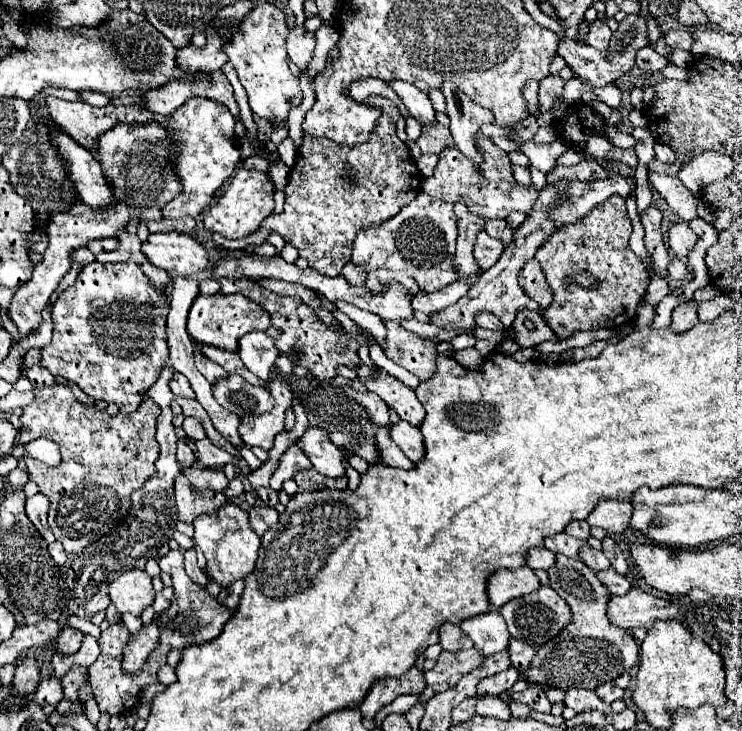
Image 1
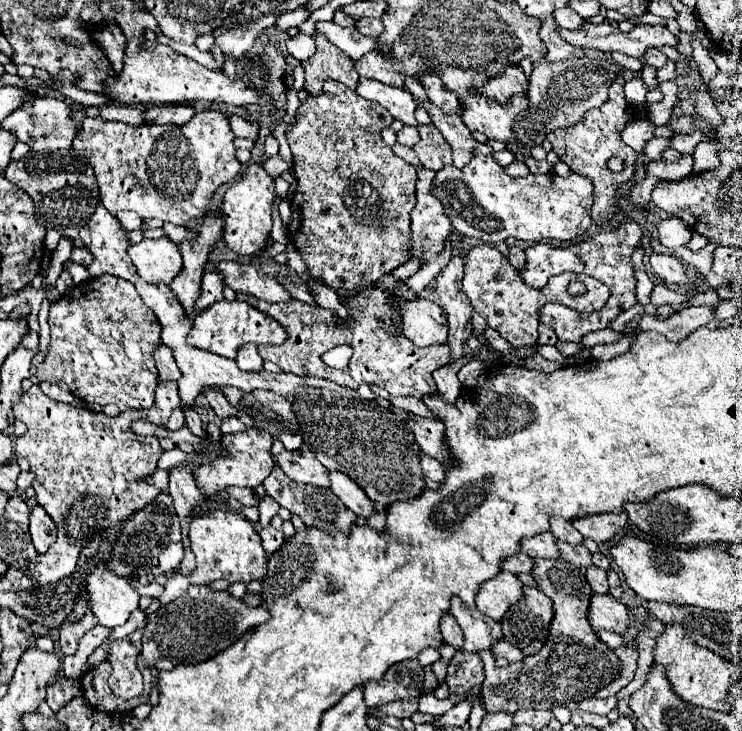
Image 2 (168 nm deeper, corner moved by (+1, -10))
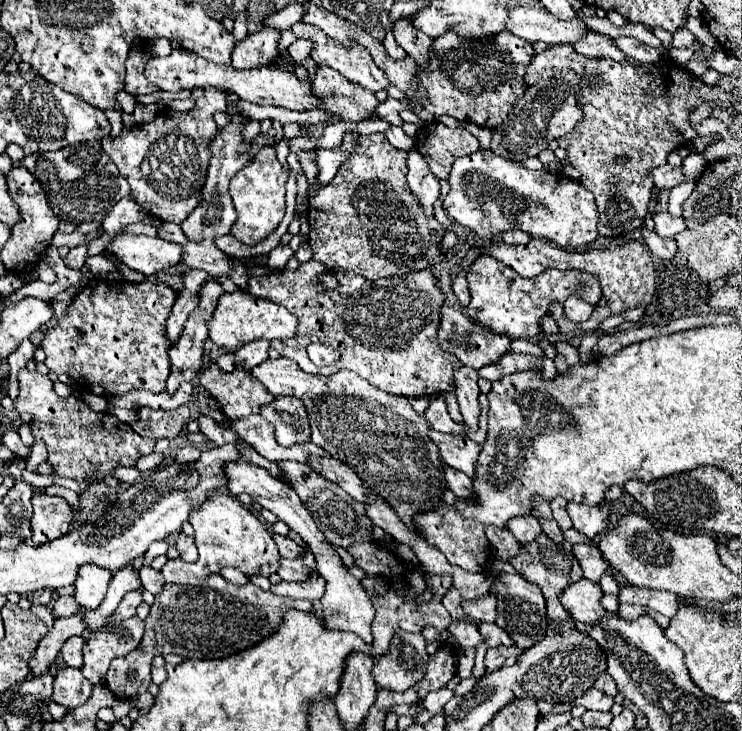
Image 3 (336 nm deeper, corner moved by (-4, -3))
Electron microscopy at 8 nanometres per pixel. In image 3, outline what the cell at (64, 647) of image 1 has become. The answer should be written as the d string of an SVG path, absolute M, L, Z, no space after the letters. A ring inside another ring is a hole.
M142 588L128 592L128 594L124 596L124 600L120 602L118 610L114 612L114 616L110 616L110 618L108 618L108 622L118 624L118 622L122 622L122 620L126 620L126 618L136 616L136 608L138 608L138 604L142 602L142 592L144 592Z

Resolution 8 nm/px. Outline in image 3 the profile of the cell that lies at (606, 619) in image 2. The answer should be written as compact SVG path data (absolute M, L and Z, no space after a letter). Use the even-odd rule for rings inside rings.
M590 580L572 582L560 594L560 602L564 602L564 608L566 612L570 612L572 620L584 624L594 624L608 614L602 608L600 600L602 600L602 588Z

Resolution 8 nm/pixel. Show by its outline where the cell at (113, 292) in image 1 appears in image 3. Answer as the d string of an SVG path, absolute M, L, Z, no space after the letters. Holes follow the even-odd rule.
M146 278L140 284L92 280L84 286L74 302L68 306L68 314L58 320L56 328L44 332L40 348L46 352L44 364L54 374L70 376L82 392L94 392L98 396L122 396L130 390L164 392L164 384L170 372L168 348L172 342L166 338L166 318L174 306L176 292L168 284L156 284L156 278Z

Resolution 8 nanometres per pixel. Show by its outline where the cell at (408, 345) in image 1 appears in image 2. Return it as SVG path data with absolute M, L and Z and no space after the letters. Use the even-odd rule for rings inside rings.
M363 289L361 293L353 295L349 299L349 319L341 321L333 311L321 309L321 307L311 307L303 301L289 301L289 303L267 303L261 299L255 299L253 295L237 293L239 301L249 303L251 307L257 307L265 315L273 317L279 325L285 327L289 339L281 345L259 345L259 354L265 361L277 363L285 373L293 375L309 375L309 377L321 377L335 381L343 387L357 389L361 383L369 383L375 387L385 389L389 395L399 397L399 395L413 395L421 399L427 393L437 393L437 385L433 381L433 371L439 369L441 365L449 363L451 349L445 345L435 345L435 347L415 347L407 337L403 337L397 327L391 323L393 313L391 313L391 295L381 291L381 289ZM347 343L353 347L353 357L349 361L349 367L343 371L331 369L321 361L321 355L335 347Z

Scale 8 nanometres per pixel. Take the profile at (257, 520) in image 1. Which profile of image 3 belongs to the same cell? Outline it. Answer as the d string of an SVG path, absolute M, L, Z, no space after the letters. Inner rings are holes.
M274 534L274 542L278 544L278 550L280 550L282 558L300 558L302 556L302 548L296 542L292 542L290 538Z

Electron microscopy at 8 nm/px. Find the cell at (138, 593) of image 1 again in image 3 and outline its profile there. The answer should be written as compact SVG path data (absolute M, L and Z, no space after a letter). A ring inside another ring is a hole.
M82 564L74 582L74 600L84 608L98 608L98 604L106 596L106 588L112 574L106 568L98 568L94 564Z

